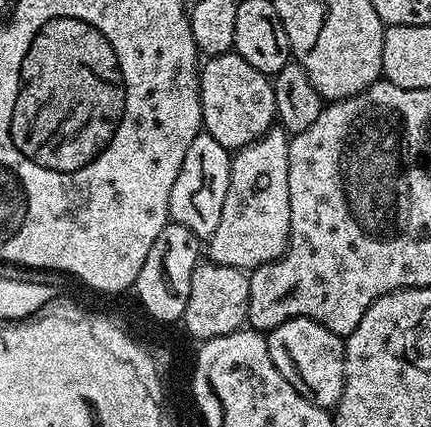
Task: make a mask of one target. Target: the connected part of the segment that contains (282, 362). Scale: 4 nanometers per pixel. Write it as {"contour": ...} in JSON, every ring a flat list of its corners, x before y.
{"contour":[[297,317,277,325,267,335,269,357,277,365,277,373,301,393,313,405,334,409,339,404,345,381,345,361,343,360,344,340,334,335,325,325,312,319]]}

